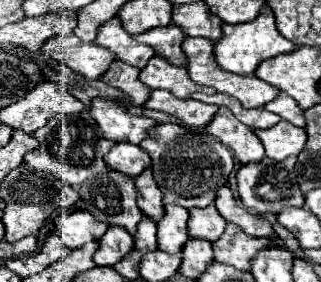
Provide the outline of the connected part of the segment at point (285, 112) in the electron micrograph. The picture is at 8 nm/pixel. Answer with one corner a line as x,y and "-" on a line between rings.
280,93
274,101
266,103
264,109
280,115
282,119
290,121
290,123
296,125
296,127
304,127
304,115
302,115
304,111
298,107
298,103
296,103
292,97
286,97
284,93

